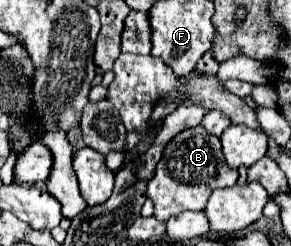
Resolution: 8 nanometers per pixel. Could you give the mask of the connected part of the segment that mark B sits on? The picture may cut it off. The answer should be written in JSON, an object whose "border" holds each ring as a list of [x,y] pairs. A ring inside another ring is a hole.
{"border":[[[200,125],[186,129],[166,145],[162,161],[156,167],[154,177],[148,181],[148,197],[154,203],[154,217],[158,221],[168,221],[170,217],[190,209],[202,211],[210,199],[210,193],[218,187],[232,187],[238,181],[238,171],[230,169],[224,161],[220,139],[206,133]],[[178,175],[186,175],[186,181]]]}

